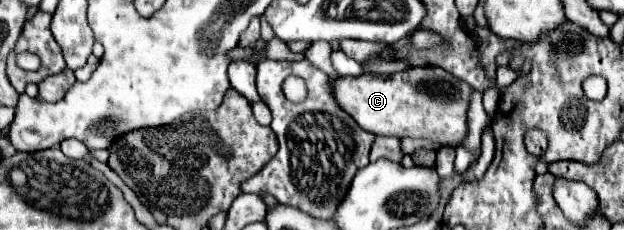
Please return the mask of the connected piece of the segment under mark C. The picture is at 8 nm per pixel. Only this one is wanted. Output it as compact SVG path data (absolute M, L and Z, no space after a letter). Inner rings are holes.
M416 66L398 74L362 74L358 78L332 80L338 104L376 136L424 138L434 144L456 148L468 136L468 104L474 88L438 66Z

